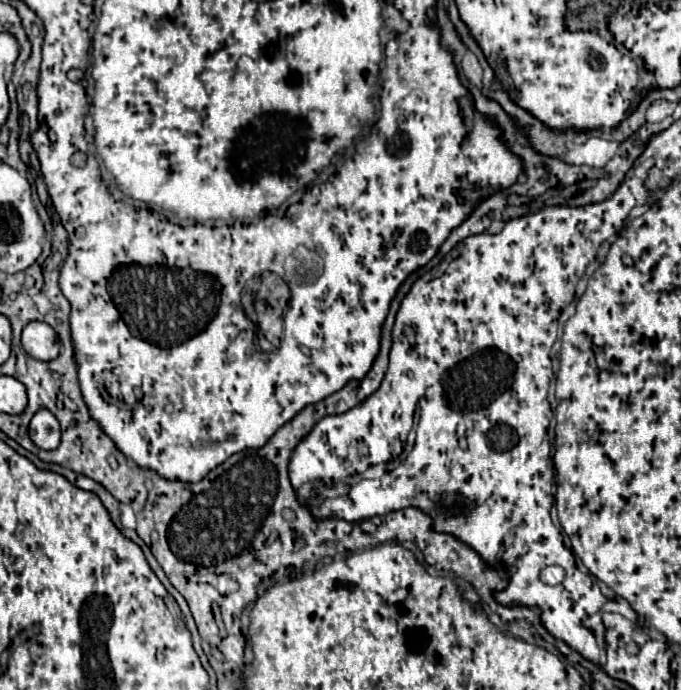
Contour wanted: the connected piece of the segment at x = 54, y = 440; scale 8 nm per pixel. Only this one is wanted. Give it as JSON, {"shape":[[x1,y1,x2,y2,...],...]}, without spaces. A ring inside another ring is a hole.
{"shape":[[40,409,30,421,30,439,40,449,56,449,60,445,60,423,48,409]]}

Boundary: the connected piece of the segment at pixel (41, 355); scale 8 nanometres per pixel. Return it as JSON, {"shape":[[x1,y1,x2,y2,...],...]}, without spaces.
{"shape":[[32,321,24,327,22,345,26,353,38,361,52,361,60,355,58,333,44,321]]}

